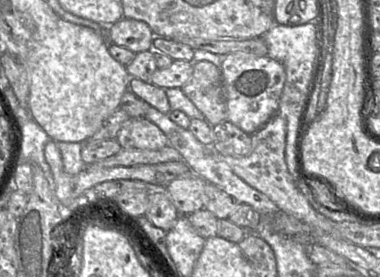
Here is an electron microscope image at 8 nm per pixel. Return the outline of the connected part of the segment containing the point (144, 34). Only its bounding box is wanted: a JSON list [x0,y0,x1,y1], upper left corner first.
[106,18,154,53]

